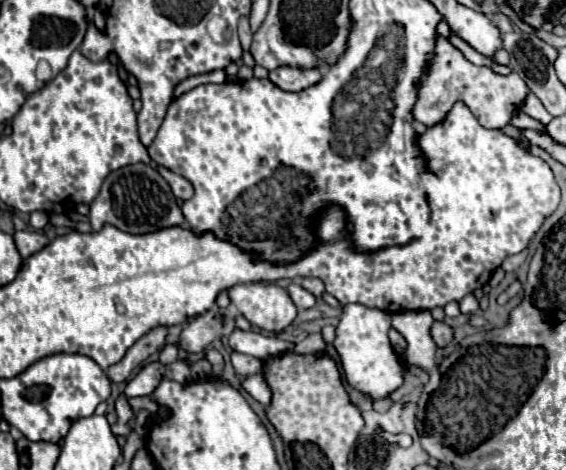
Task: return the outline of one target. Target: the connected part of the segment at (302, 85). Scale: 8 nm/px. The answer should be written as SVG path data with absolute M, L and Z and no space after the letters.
M279 66L269 72L269 80L277 84L285 92L299 92L305 90L317 82L321 82L321 70L319 68L293 68L293 66Z

